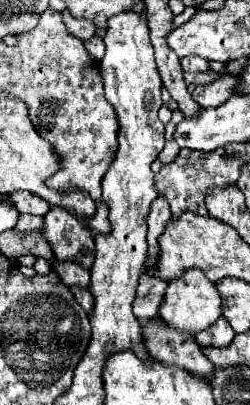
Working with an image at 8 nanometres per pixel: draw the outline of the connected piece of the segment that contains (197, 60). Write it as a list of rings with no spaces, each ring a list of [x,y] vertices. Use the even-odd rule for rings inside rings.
[[[188,56],[188,58],[182,58],[180,60],[184,72],[204,72],[208,70],[208,60],[200,58],[200,56]]]

